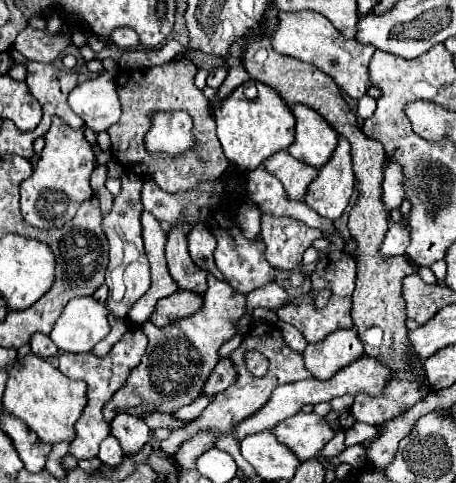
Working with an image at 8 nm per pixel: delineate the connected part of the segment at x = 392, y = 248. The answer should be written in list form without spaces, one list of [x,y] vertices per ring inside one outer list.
[[[408,213],[402,215],[402,221],[390,221],[390,229],[386,233],[386,239],[382,243],[382,255],[402,255],[410,243],[410,225],[408,225]]]

